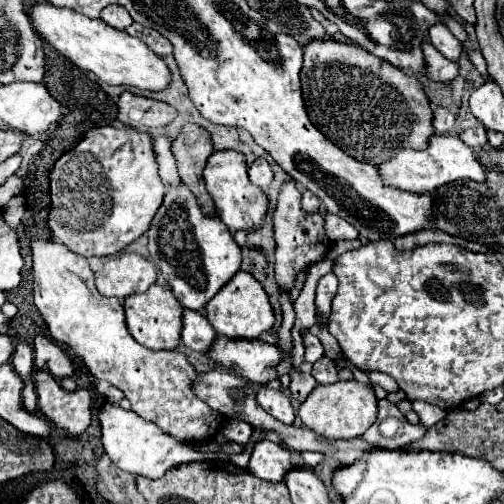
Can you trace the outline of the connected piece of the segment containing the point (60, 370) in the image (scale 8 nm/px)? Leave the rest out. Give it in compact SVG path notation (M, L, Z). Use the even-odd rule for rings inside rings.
M42 335L34 339L34 365L38 369L50 371L54 377L70 377L74 373L68 355Z

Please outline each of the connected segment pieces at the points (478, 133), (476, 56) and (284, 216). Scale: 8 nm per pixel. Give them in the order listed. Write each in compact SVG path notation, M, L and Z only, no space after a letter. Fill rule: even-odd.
M472 127L472 129L466 129L458 135L466 145L474 147L474 149L482 149L486 145L486 129L484 127Z
M470 51L468 55L469 55L469 59L471 60L475 68L482 74L482 76L485 75L488 79L490 79L490 76L487 71L487 64L481 52Z
M288 181L282 185L280 197L278 197L278 205L276 205L276 213L274 213L274 235L276 235L276 263L274 263L274 277L278 281L278 285L290 293L294 283L296 283L296 275L302 271L308 271L310 265L322 261L328 253L328 249L332 247L332 243L328 243L330 239L324 235L324 215L321 213L308 214L302 211L300 205L300 191L296 189L294 181Z

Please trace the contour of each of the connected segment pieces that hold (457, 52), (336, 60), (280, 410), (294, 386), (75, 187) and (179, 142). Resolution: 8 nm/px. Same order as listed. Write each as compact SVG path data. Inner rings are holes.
M438 23L434 27L428 29L430 33L430 43L448 59L452 61L458 61L460 55L462 55L462 43L446 29L444 23Z
M312 41L304 47L302 95L308 117L336 147L358 161L380 165L400 149L424 149L434 135L432 107L418 79L358 45Z
M260 385L260 389L256 391L256 399L278 421L282 421L286 425L292 425L294 423L294 417L296 415L294 415L292 403L290 403L290 399L288 399L288 395L284 391L270 389L266 385Z
M292 369L292 381L290 381L290 391L292 397L296 397L300 403L306 401L306 397L312 393L312 389L318 385L318 381L310 373L302 373L298 369Z
M96 127L90 129L72 151L64 153L50 173L52 209L48 225L54 241L60 241L74 253L80 253L84 257L112 255L148 231L164 193L166 189L158 177L158 163L152 147L152 137L148 133L130 127Z
M194 123L184 125L178 139L172 143L172 153L178 163L180 179L196 195L202 213L208 217L212 217L216 209L214 209L214 203L204 187L202 171L204 171L206 159L212 155L212 151L214 149L212 149L208 131L204 131L202 127L198 127Z

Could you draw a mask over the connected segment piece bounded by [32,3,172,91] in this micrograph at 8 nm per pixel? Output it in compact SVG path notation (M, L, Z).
M40 3L32 9L32 27L60 55L68 57L82 71L92 71L100 81L108 85L128 85L142 91L162 91L172 81L172 73L166 61L152 53L144 41L130 37L126 31L118 31L106 25L102 19L90 19L70 9Z

